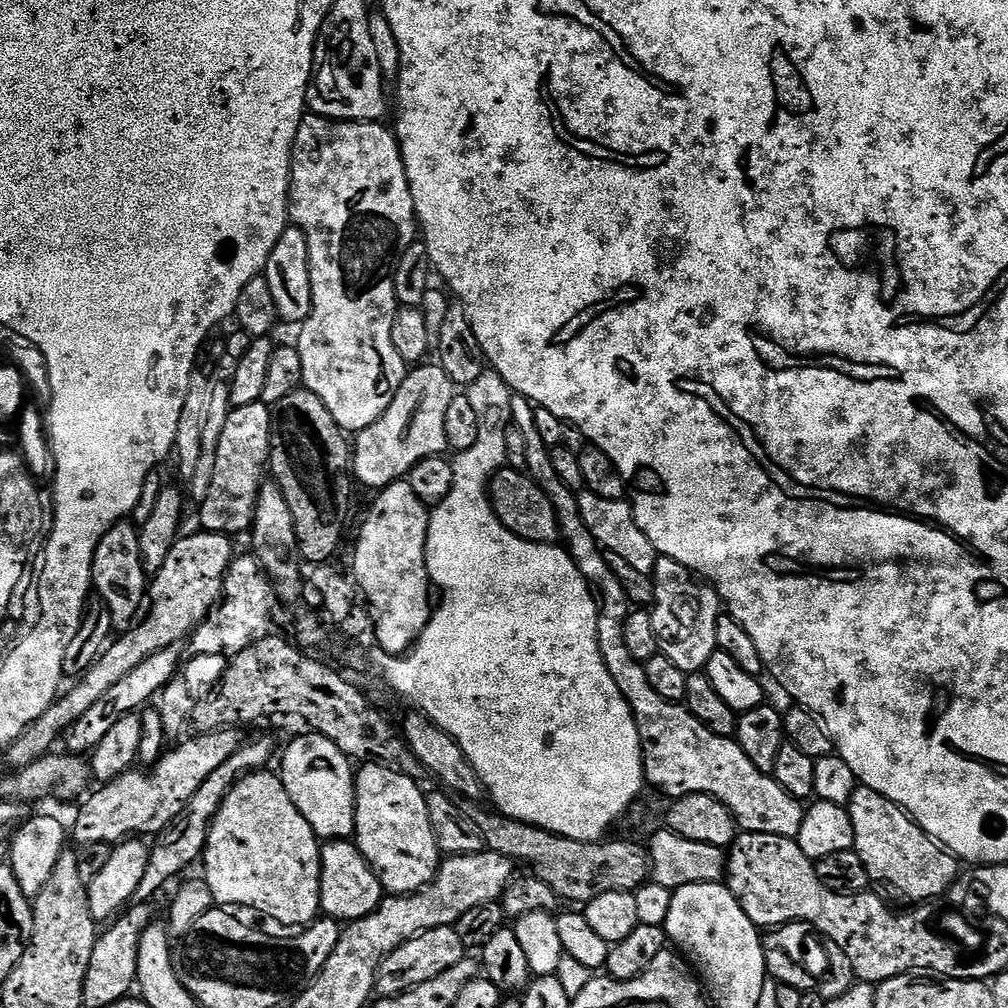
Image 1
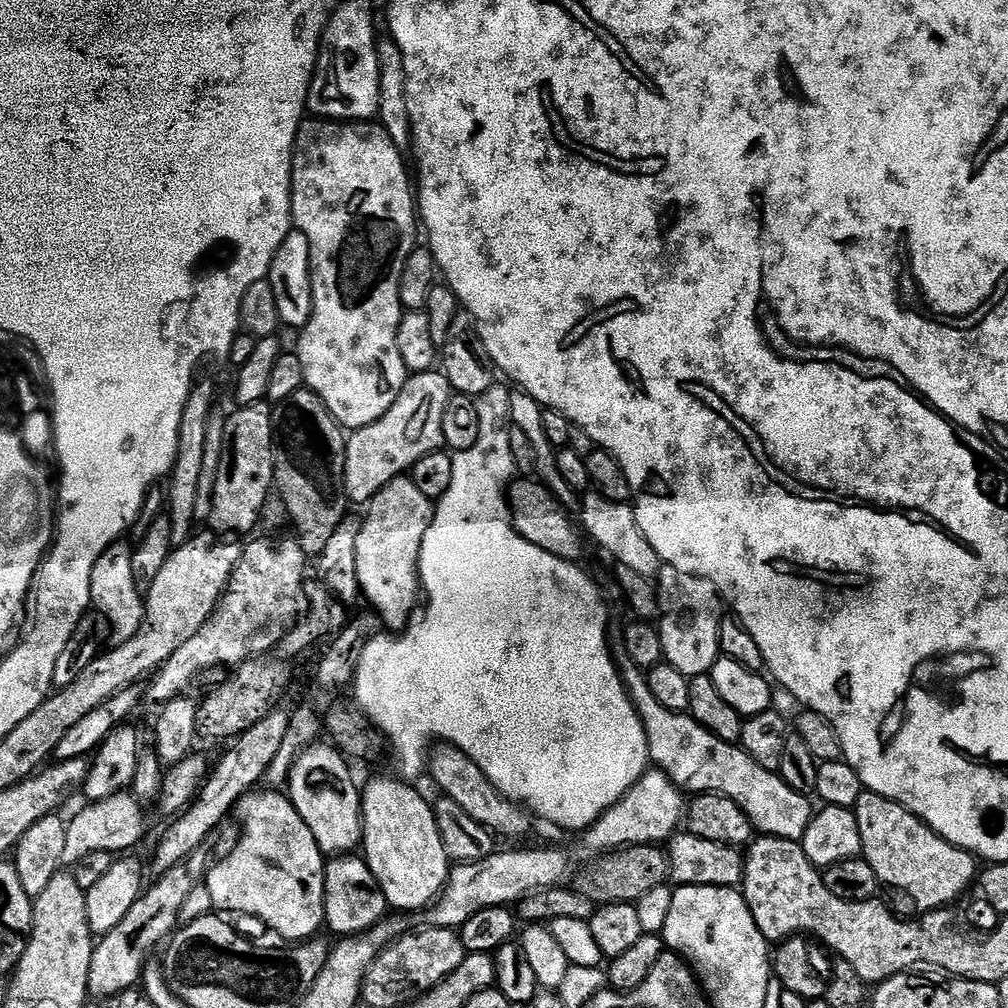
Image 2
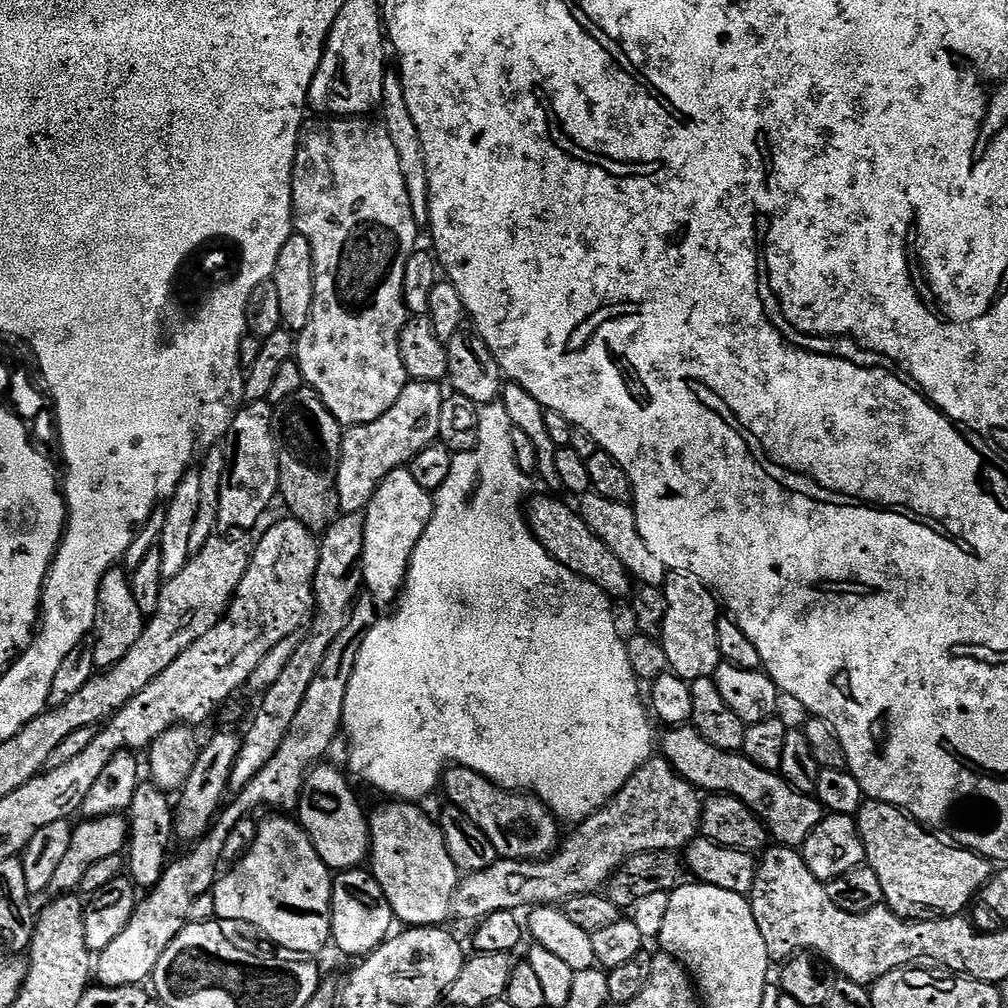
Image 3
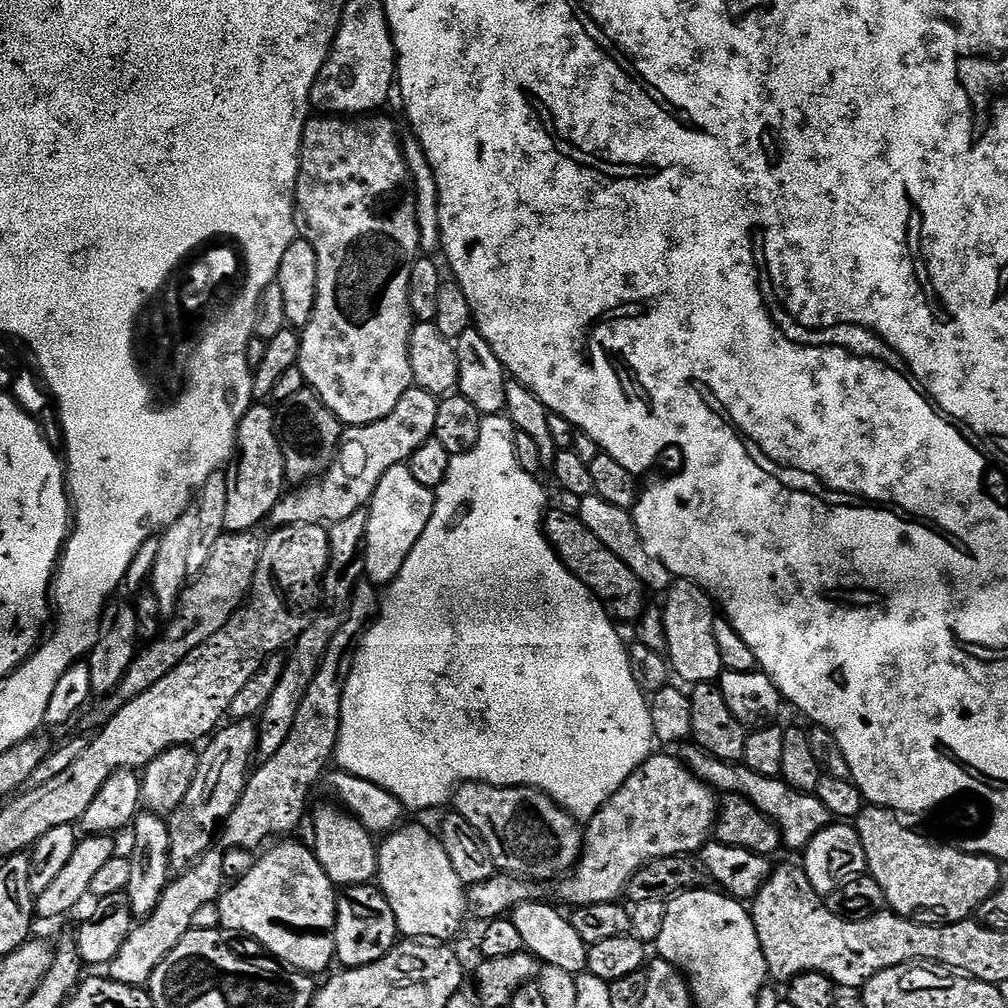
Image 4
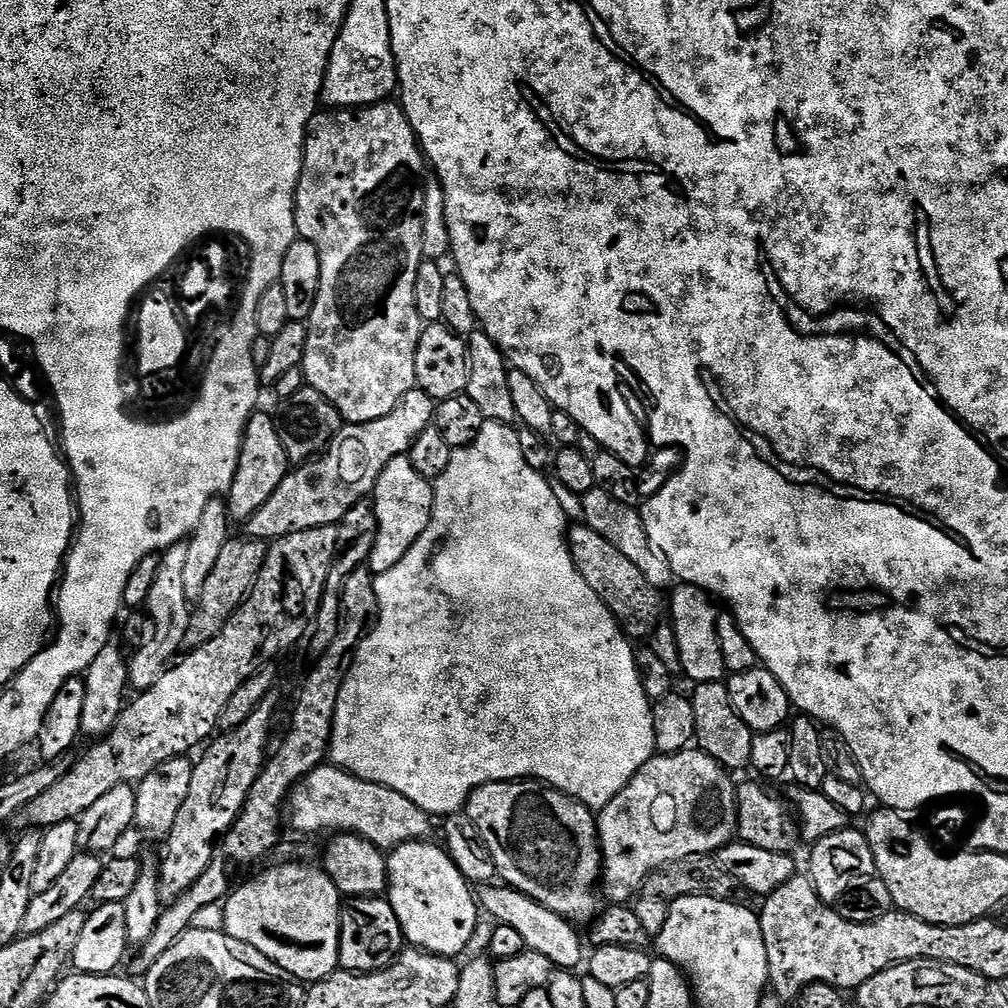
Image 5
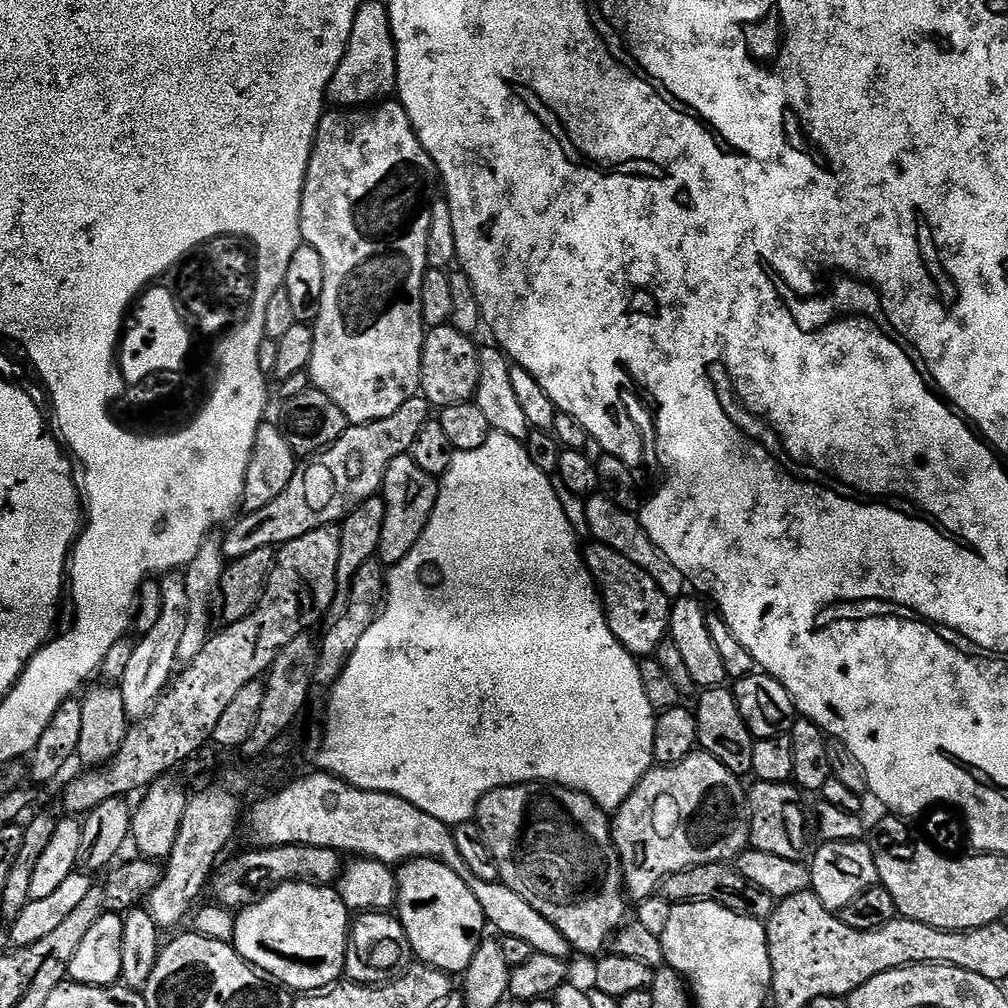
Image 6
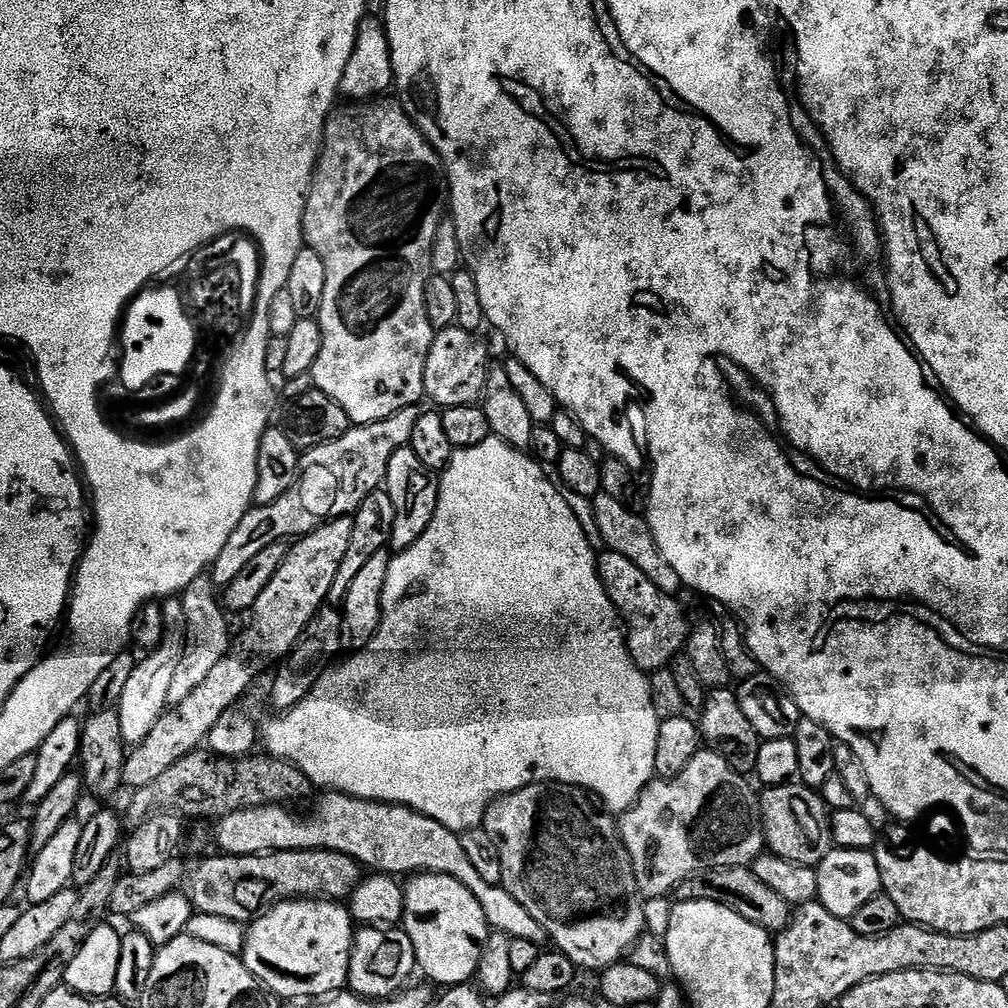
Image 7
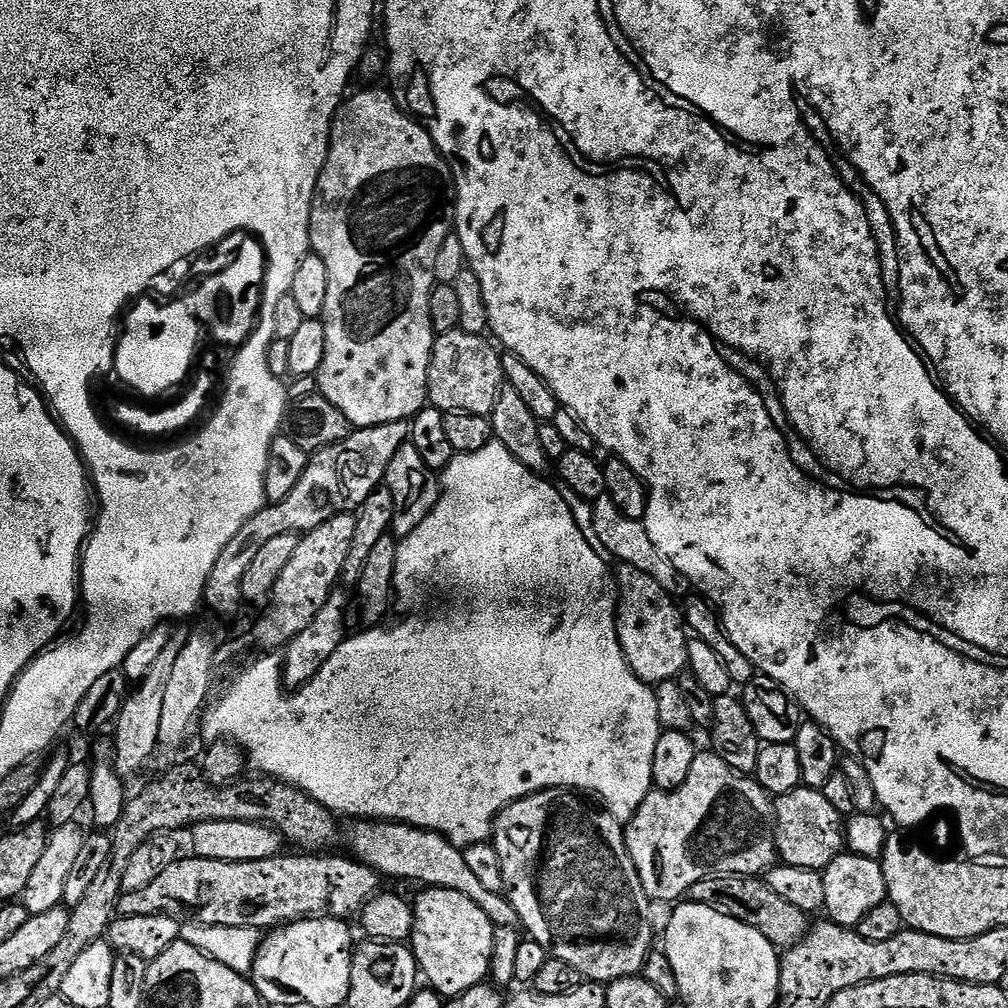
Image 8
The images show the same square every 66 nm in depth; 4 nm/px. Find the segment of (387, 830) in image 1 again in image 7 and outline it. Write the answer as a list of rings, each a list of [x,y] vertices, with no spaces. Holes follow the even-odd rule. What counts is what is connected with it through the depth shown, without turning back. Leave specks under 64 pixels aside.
[[[433,872],[413,875],[407,883],[403,885],[402,931],[414,946],[419,971],[424,971],[433,980],[433,985],[469,983],[478,970],[490,931],[488,919],[478,898],[474,898],[474,894],[470,894],[470,890],[462,886],[462,882]]]

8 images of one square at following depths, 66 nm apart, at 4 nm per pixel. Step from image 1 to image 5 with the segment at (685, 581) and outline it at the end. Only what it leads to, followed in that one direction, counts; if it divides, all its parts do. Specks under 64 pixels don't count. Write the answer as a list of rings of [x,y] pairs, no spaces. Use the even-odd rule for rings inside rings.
[[[677,583],[671,589],[670,623],[676,635],[678,654],[680,655],[680,672],[688,675],[692,682],[705,684],[715,680],[723,681],[726,676],[724,655],[720,645],[720,629],[716,620],[716,608],[713,597],[703,588],[693,584]]]

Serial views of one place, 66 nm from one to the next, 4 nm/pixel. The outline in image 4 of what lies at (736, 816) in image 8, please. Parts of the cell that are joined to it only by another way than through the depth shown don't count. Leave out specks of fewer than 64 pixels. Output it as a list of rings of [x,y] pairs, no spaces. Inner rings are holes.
[[[653,754],[609,800],[587,821],[584,850],[574,871],[561,879],[560,896],[569,906],[586,907],[596,903],[617,903],[627,893],[628,884],[636,872],[651,860],[663,856],[687,856],[699,853],[713,835],[718,815],[718,796],[701,777],[697,776],[683,759]]]

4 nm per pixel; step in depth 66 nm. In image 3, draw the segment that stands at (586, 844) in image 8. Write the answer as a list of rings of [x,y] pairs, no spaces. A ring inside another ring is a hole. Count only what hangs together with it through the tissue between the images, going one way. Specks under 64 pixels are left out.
[[[452,766],[442,777],[442,792],[448,795],[447,803],[462,810],[494,846],[497,857],[505,860],[542,860],[552,855],[561,843],[562,831],[552,811],[531,794],[501,788],[469,768]]]

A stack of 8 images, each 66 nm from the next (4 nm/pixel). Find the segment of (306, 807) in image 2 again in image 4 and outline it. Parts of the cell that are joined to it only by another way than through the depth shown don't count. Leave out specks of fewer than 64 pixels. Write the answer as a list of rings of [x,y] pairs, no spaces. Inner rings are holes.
[[[336,802],[331,803],[322,805],[310,816],[310,824],[312,820],[310,844],[322,870],[326,870],[332,883],[341,889],[353,888],[358,884],[372,884],[377,879],[380,870],[378,844],[373,833],[368,832],[366,826],[362,826],[362,822],[356,819],[347,808]]]

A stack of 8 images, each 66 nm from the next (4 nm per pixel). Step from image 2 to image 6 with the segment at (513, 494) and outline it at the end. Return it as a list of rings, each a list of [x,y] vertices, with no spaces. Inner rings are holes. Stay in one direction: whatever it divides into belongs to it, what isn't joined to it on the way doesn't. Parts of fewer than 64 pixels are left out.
[[[595,542],[589,545],[583,549],[584,562],[600,590],[600,599],[604,601],[604,612],[614,638],[618,638],[618,642],[622,642],[624,649],[633,656],[651,657],[669,635],[673,601],[660,589],[658,582],[642,570],[642,566],[634,566],[634,562],[618,554],[618,550],[610,550],[610,546]]]

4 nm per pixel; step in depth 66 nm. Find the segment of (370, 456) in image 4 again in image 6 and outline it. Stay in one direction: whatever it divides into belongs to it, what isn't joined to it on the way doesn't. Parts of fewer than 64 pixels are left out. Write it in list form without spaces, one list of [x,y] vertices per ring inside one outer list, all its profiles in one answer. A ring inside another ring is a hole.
[[[417,394],[408,399],[398,410],[394,410],[394,414],[390,414],[390,418],[375,420],[373,424],[358,424],[347,428],[323,452],[311,457],[305,463],[308,464],[305,468],[304,465],[297,467],[294,478],[290,478],[290,486],[286,486],[286,490],[282,490],[282,494],[278,494],[278,498],[274,498],[274,502],[270,502],[270,506],[262,506],[262,510],[254,510],[241,515],[227,529],[229,532],[222,536],[225,557],[229,561],[237,560],[246,554],[254,554],[254,550],[276,548],[282,544],[289,544],[294,538],[302,538],[302,534],[310,534],[310,530],[315,528],[339,525],[344,517],[355,510],[363,500],[369,500],[371,496],[377,495],[381,491],[388,464],[394,462],[394,458],[405,455],[411,449],[422,426],[429,419],[430,405],[423,395]]]

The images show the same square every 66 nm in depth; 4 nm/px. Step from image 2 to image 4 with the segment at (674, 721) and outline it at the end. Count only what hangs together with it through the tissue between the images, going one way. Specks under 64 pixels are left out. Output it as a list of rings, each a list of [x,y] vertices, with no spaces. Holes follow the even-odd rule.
[[[688,747],[683,749],[683,751],[685,750],[682,753],[684,763],[697,776],[707,781],[717,793],[745,796],[746,799],[754,802],[780,828],[780,838],[785,849],[803,850],[807,848],[808,843],[814,838],[814,834],[821,832],[830,823],[826,806],[822,806],[822,802],[815,794],[800,792],[797,788],[792,788],[784,783],[783,779],[775,776],[763,776],[757,772],[751,772],[749,768],[744,767],[743,763],[719,760],[709,756],[701,748]]]

